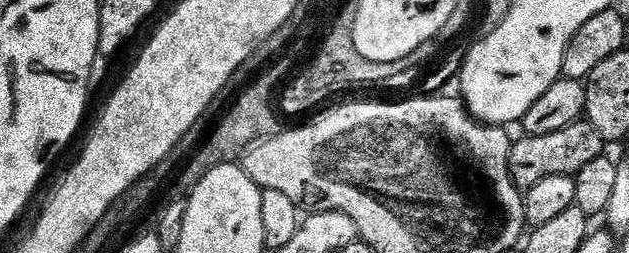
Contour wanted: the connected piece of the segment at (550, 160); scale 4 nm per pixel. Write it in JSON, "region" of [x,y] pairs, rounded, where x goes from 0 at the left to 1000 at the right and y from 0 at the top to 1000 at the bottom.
{"region":[[[919,474],[879,526],[857,538],[835,538],[814,573],[808,605],[808,676],[824,747],[839,751],[857,715],[879,692],[917,696],[933,648],[963,613],[967,549],[949,498],[935,474]]]}

